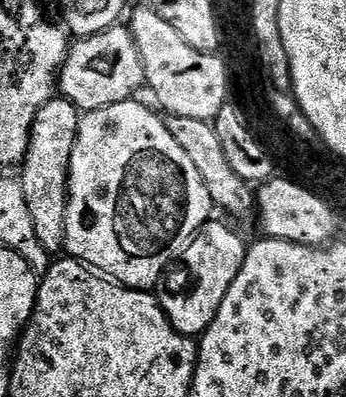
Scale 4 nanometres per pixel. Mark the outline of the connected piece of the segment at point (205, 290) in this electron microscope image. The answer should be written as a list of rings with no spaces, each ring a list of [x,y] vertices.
[[[211,219],[194,235],[194,240],[186,246],[186,269],[190,272],[190,286],[183,293],[157,294],[162,310],[168,315],[172,327],[186,337],[201,338],[206,328],[216,319],[216,311],[220,311],[220,303],[224,303],[224,295],[228,295],[228,287],[232,287],[232,279],[246,258],[247,242],[242,242],[222,221]]]

